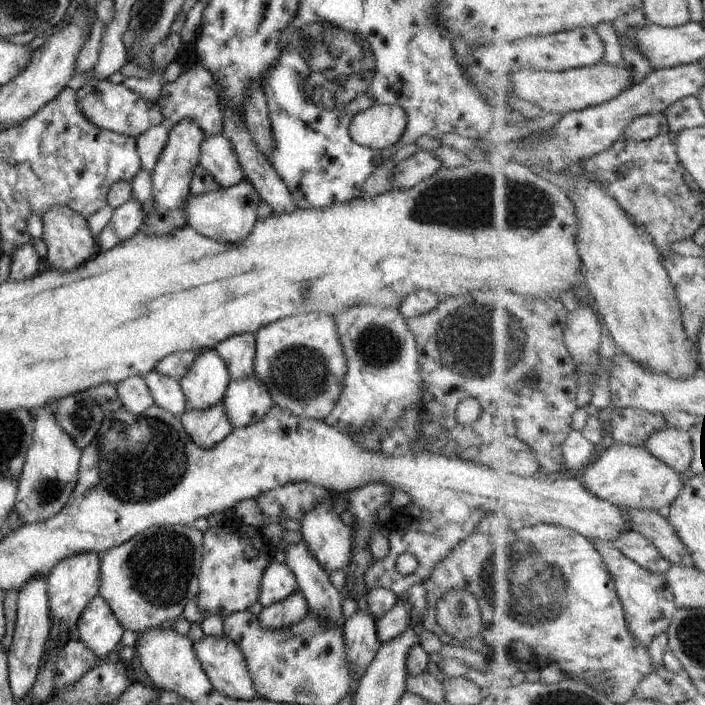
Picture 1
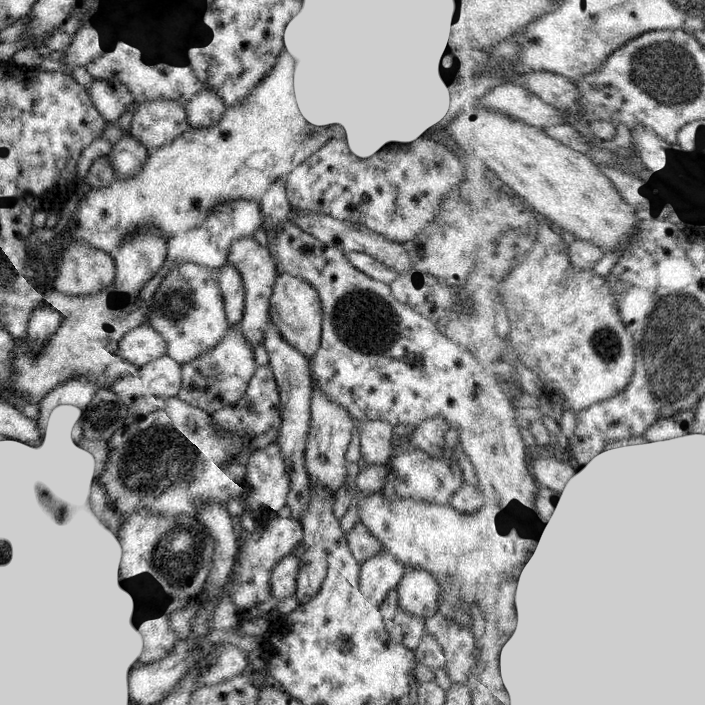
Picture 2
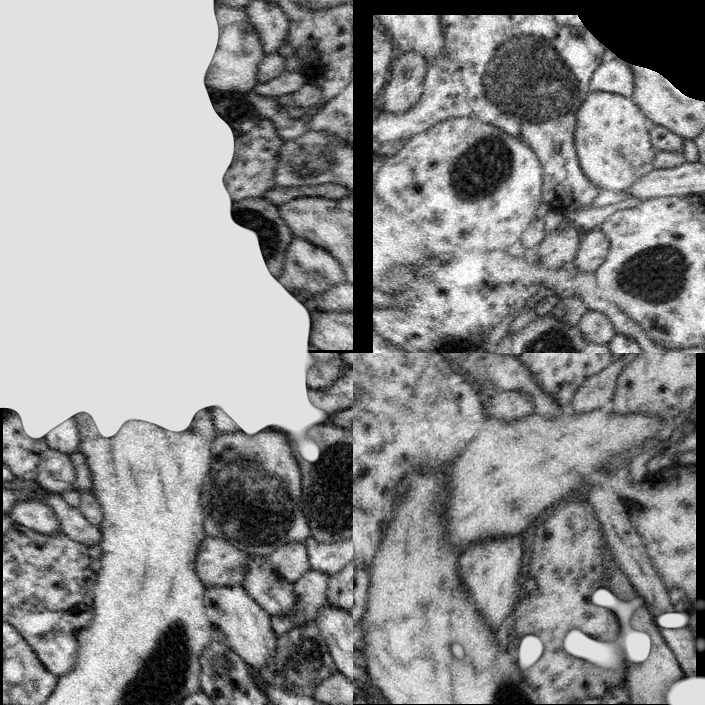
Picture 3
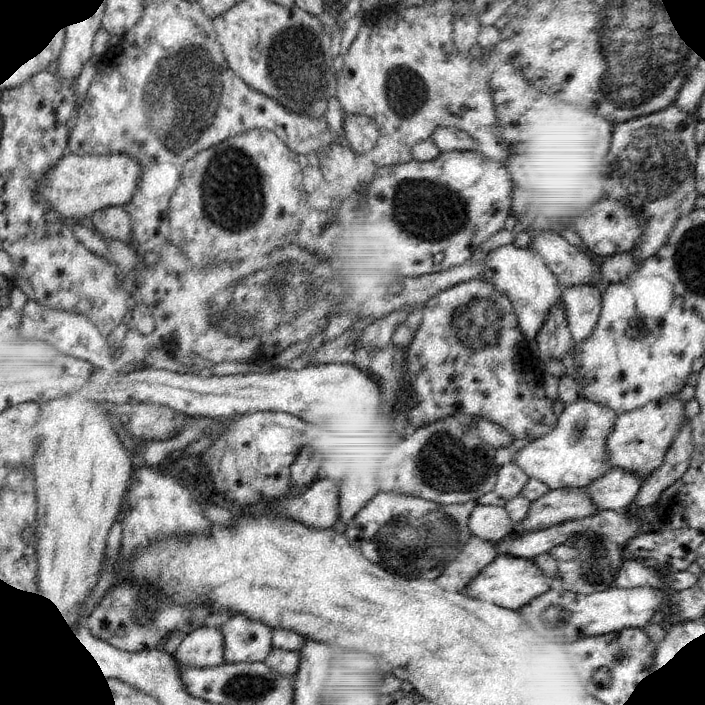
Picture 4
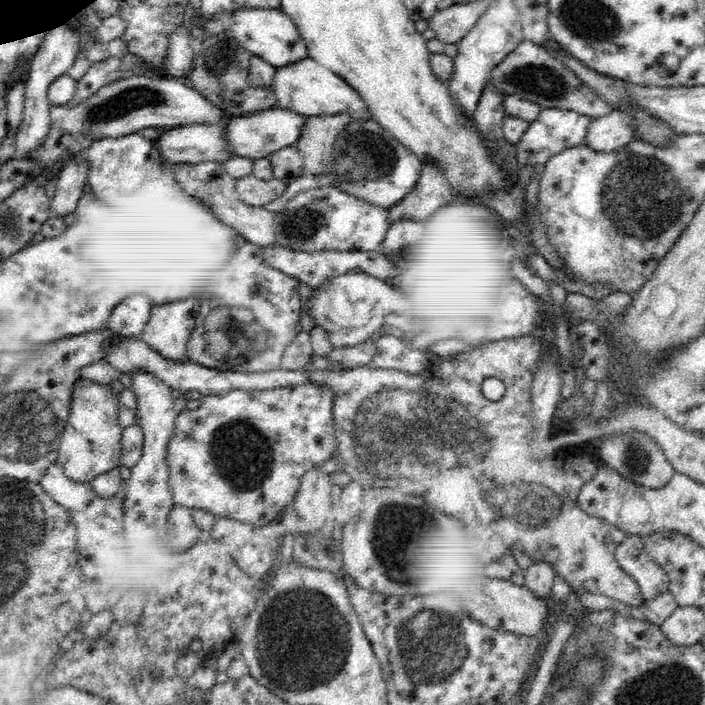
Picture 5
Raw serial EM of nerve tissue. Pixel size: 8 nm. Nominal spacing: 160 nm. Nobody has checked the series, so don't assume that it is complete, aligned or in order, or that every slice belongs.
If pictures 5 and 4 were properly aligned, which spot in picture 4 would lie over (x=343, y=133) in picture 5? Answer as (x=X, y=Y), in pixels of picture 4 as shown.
(x=443, y=561)

